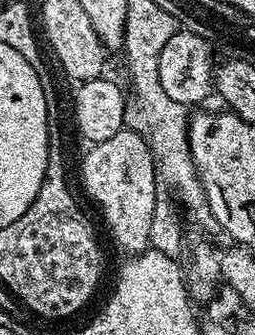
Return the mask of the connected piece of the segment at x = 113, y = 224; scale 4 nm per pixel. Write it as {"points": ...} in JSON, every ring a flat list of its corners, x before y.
{"points":[[122,128,115,136,111,136,111,140,103,140,102,142,90,145,88,149,89,151,86,152,85,159,81,162,81,182,85,185,86,192,93,197,94,204,101,209,101,214,105,217,105,222,109,225,109,230,113,233,114,240,126,250,126,255,129,256,136,256,140,254,142,250,150,249,149,237,151,236,151,220,159,205,159,199,157,199,157,182,159,186,159,175,153,165,153,154,149,150,149,143,145,142,143,136,139,136,135,131]]}

